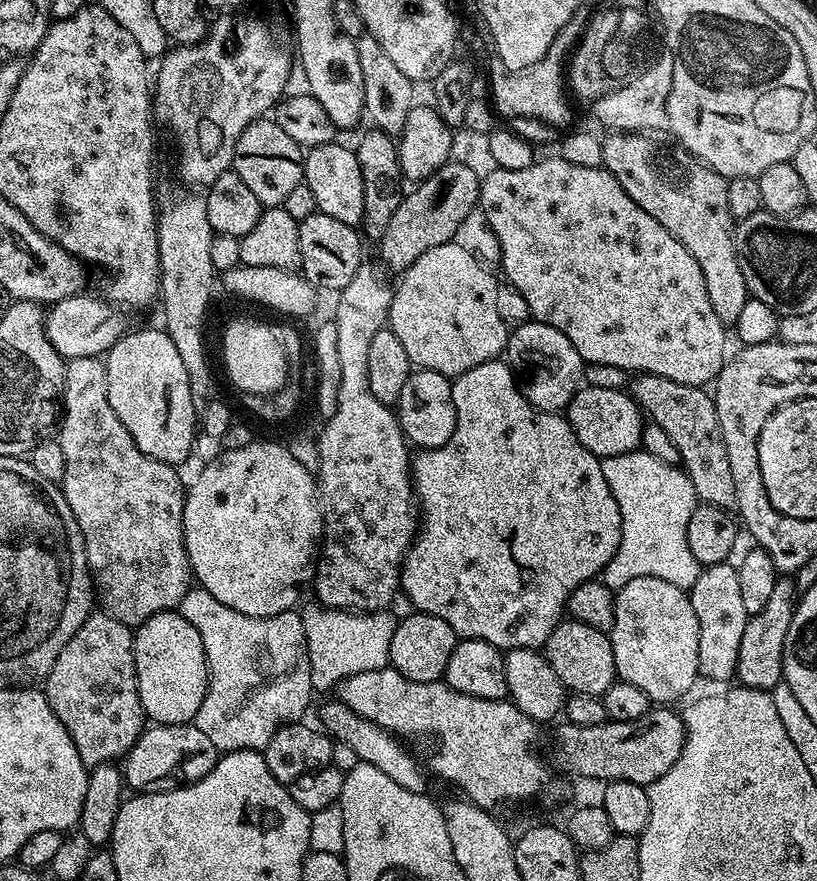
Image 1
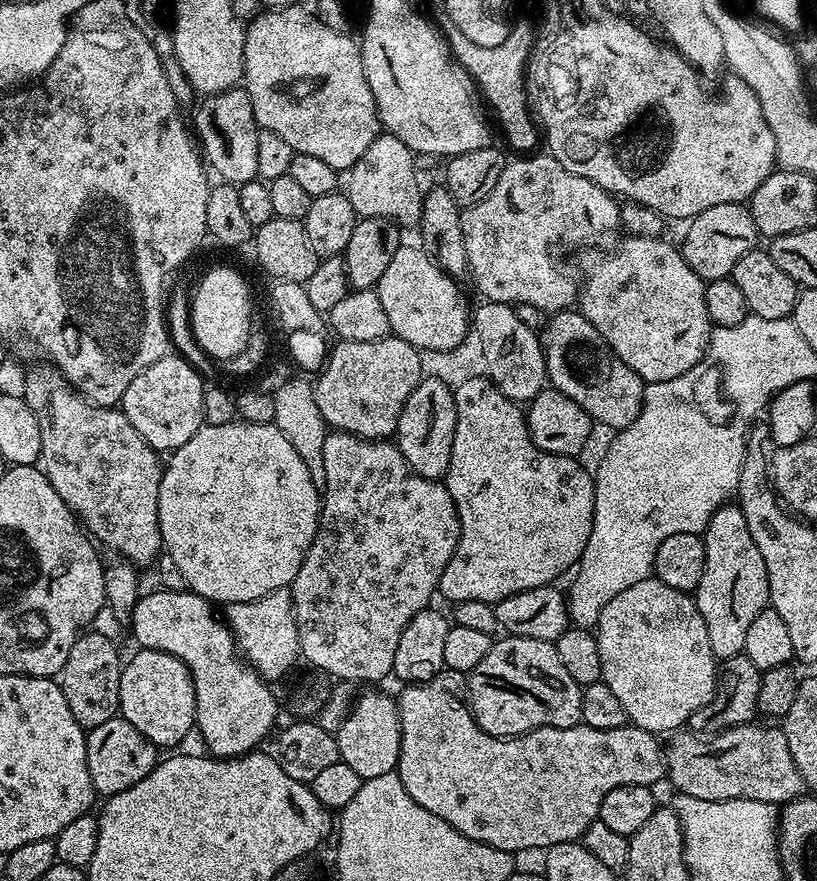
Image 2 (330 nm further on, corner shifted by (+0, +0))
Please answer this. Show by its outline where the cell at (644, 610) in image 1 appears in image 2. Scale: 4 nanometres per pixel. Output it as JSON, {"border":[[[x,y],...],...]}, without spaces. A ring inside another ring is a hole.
{"border":[[[655,578],[643,580],[606,602],[594,631],[598,654],[602,658],[604,684],[622,701],[628,719],[635,727],[653,734],[675,733],[715,698],[718,661],[714,650],[710,650],[706,622],[702,622],[702,614],[689,593],[674,590],[674,586],[666,586]]]}

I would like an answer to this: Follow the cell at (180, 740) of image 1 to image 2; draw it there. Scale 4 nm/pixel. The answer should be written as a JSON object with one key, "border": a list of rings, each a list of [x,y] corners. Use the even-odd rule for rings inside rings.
{"border":[[[121,715],[110,718],[110,722],[102,722],[102,726],[91,729],[87,733],[88,741],[86,742],[86,766],[90,770],[90,782],[92,783],[93,793],[107,798],[134,786],[134,782],[142,782],[150,770],[154,770],[158,763],[158,749],[155,744],[149,742],[145,736],[138,734],[130,722],[126,722]]]}

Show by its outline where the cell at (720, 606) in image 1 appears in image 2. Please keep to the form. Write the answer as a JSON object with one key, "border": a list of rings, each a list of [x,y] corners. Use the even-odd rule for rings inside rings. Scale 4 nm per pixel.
{"border":[[[735,503],[723,504],[712,515],[702,535],[706,550],[706,570],[702,574],[702,582],[698,582],[694,599],[702,614],[702,622],[706,622],[706,634],[710,634],[710,650],[714,650],[717,661],[723,662],[743,653],[748,627],[754,623],[754,618],[758,618],[758,614],[762,614],[764,608],[769,607],[766,562],[762,562],[762,554],[754,542],[754,534],[750,534],[746,514],[742,514]]]}

